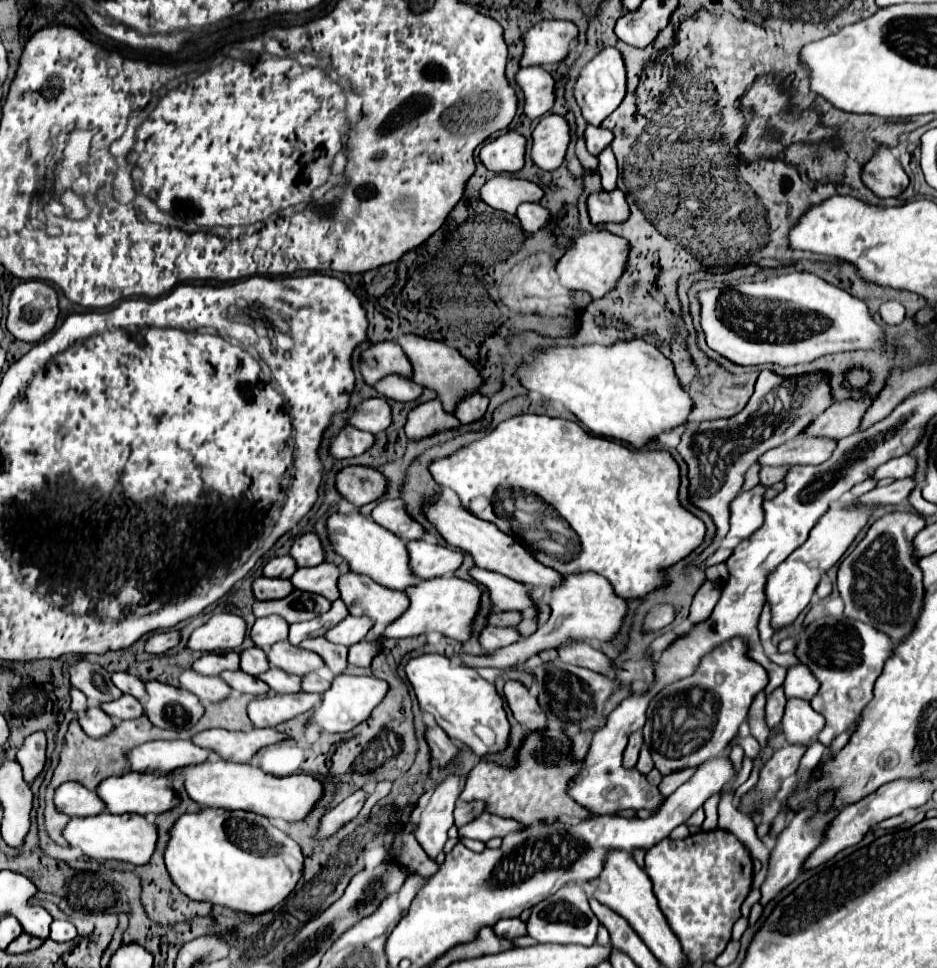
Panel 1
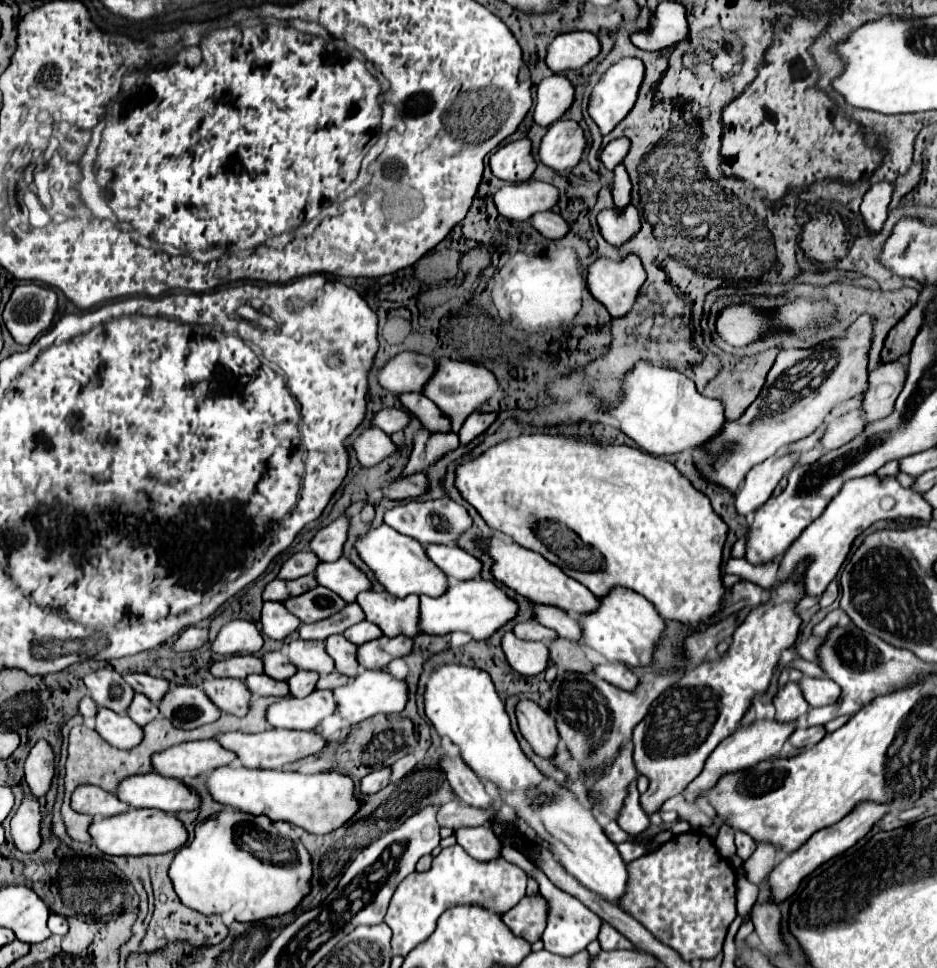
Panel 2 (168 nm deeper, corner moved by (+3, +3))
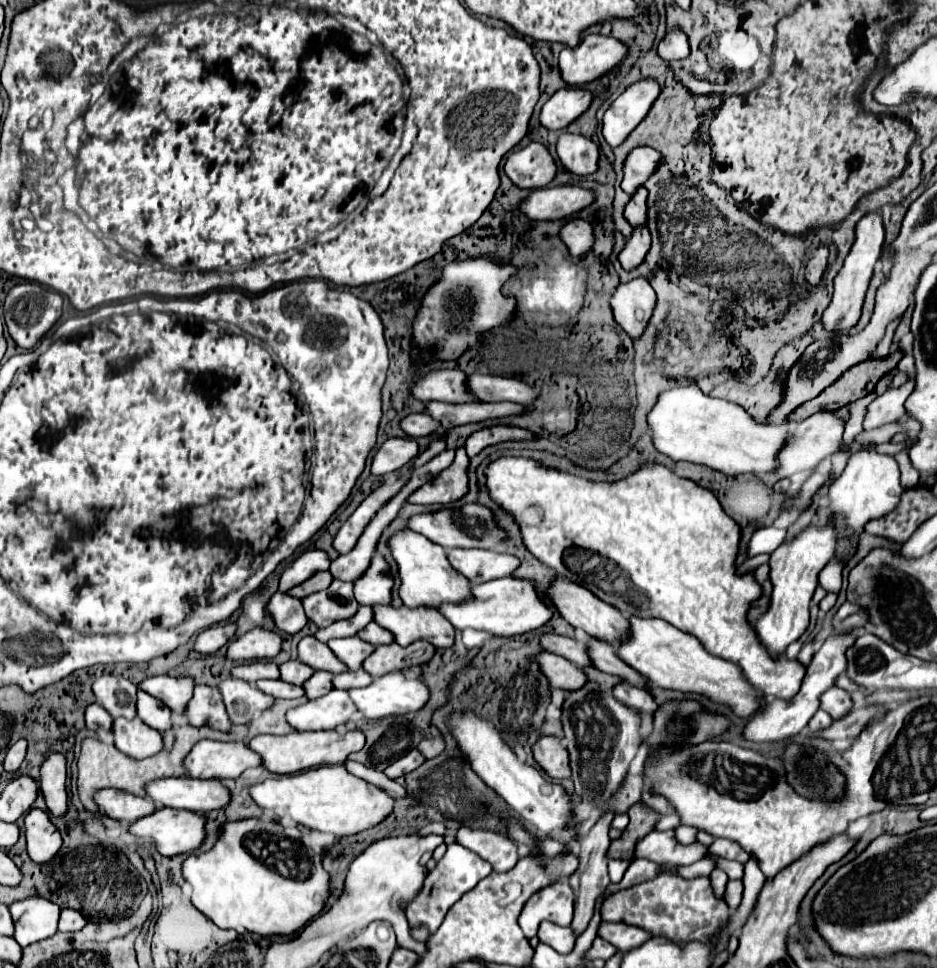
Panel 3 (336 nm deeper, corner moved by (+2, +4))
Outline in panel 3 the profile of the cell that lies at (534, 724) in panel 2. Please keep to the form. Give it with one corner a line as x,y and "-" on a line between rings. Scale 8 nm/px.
550,735
540,737
538,743
534,745
534,759
546,771
546,775
554,781
570,777
568,751
564,751
558,737
550,737

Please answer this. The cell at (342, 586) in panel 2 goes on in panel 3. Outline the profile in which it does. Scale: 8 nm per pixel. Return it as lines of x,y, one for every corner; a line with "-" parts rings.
378,553
374,555
368,571
354,583
354,595
360,605
390,605
392,603
394,581
390,577
390,567
386,559

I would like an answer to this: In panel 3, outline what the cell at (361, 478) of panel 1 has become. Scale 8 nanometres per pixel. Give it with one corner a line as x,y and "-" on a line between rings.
464,449
456,451
454,463
442,471
442,475
434,477
434,481
420,487
414,495
410,495
410,503
418,505
450,505
460,501
468,493
468,465
470,459

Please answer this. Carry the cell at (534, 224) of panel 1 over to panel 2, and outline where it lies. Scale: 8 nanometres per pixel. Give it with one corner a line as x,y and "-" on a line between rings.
551,210
533,214
527,222
529,222
541,236
545,236
545,238
549,238
549,240
563,238
563,236
567,234
567,230
569,230
567,222
565,222
559,214
551,212

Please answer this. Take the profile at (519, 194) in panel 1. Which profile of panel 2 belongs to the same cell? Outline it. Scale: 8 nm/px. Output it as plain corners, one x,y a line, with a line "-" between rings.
527,180
521,184
507,184
495,196
495,206
499,214
509,220
527,220
533,212
551,210
559,198
557,188
545,182

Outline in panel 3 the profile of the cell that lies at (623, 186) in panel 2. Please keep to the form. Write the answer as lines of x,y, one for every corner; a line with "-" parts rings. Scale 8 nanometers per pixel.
640,187
636,195
630,199
630,203
624,209
624,217
632,227
644,227
646,225
646,189

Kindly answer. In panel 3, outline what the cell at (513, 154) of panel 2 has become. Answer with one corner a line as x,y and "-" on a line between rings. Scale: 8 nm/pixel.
530,143
528,147
508,155
504,171
520,189
542,189
554,179
556,165
542,143

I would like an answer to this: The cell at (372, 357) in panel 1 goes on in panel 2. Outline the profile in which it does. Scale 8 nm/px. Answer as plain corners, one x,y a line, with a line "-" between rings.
405,350
385,362
385,366
377,372
377,380
385,390
393,394
421,392
423,384
429,380
433,370
433,358

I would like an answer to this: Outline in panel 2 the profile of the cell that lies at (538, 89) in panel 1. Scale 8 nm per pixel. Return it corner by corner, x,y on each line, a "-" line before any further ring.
551,74
537,84
537,104
533,118
539,126
549,126
561,118
561,114
573,102
573,86
561,74

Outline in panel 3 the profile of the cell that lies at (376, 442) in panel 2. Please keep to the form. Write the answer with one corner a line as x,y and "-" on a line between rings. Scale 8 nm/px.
388,439
374,455
372,475
386,475
406,467
418,455
418,443
414,439

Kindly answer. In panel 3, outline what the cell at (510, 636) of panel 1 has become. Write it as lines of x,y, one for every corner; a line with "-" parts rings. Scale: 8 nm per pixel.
546,651
546,653
538,655
536,661
538,661
542,673
548,677
548,681
554,689
576,691
578,687
584,687
586,681
588,681
588,677
582,669
578,669
570,661
562,659
560,655
554,655
554,653

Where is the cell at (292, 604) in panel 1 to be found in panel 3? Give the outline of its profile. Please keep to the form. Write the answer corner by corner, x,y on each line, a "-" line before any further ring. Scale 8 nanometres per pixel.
334,579
328,589
302,599
308,619
314,621
318,627
328,627
340,619
350,619
360,607
354,599
352,589
354,583

